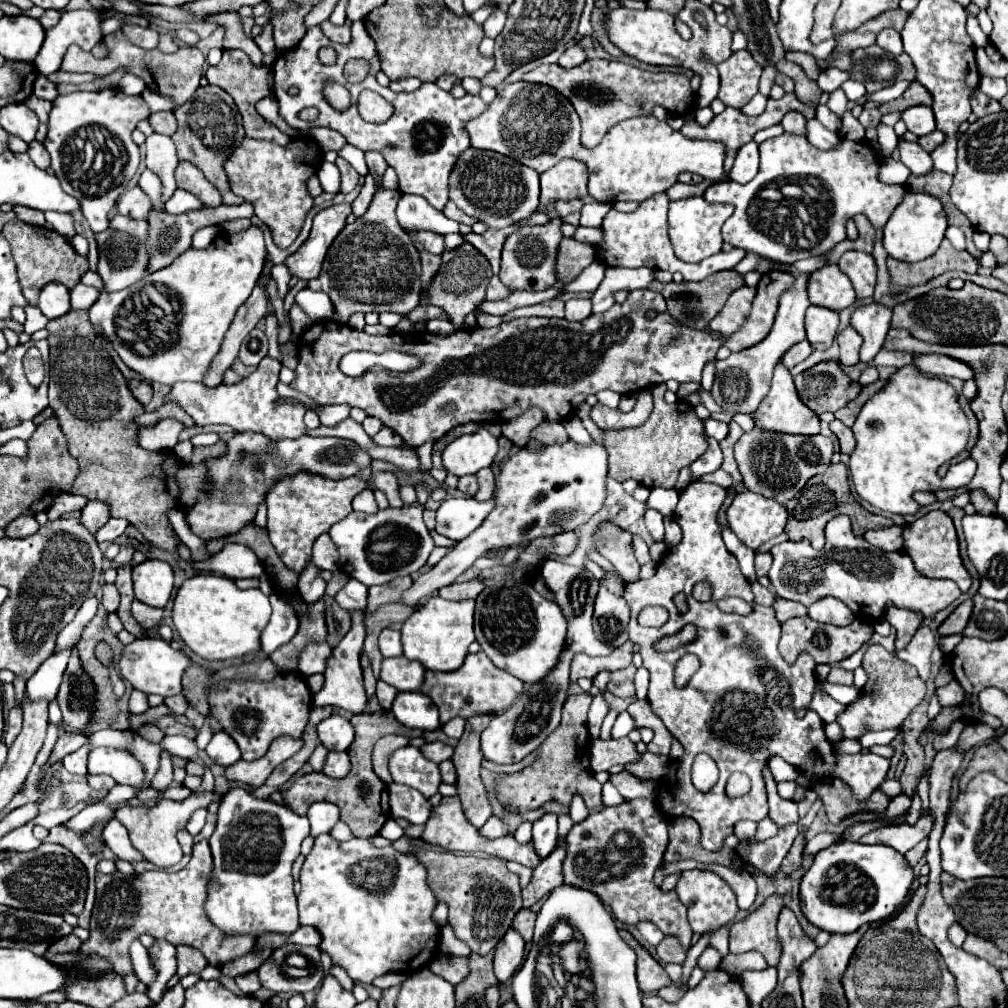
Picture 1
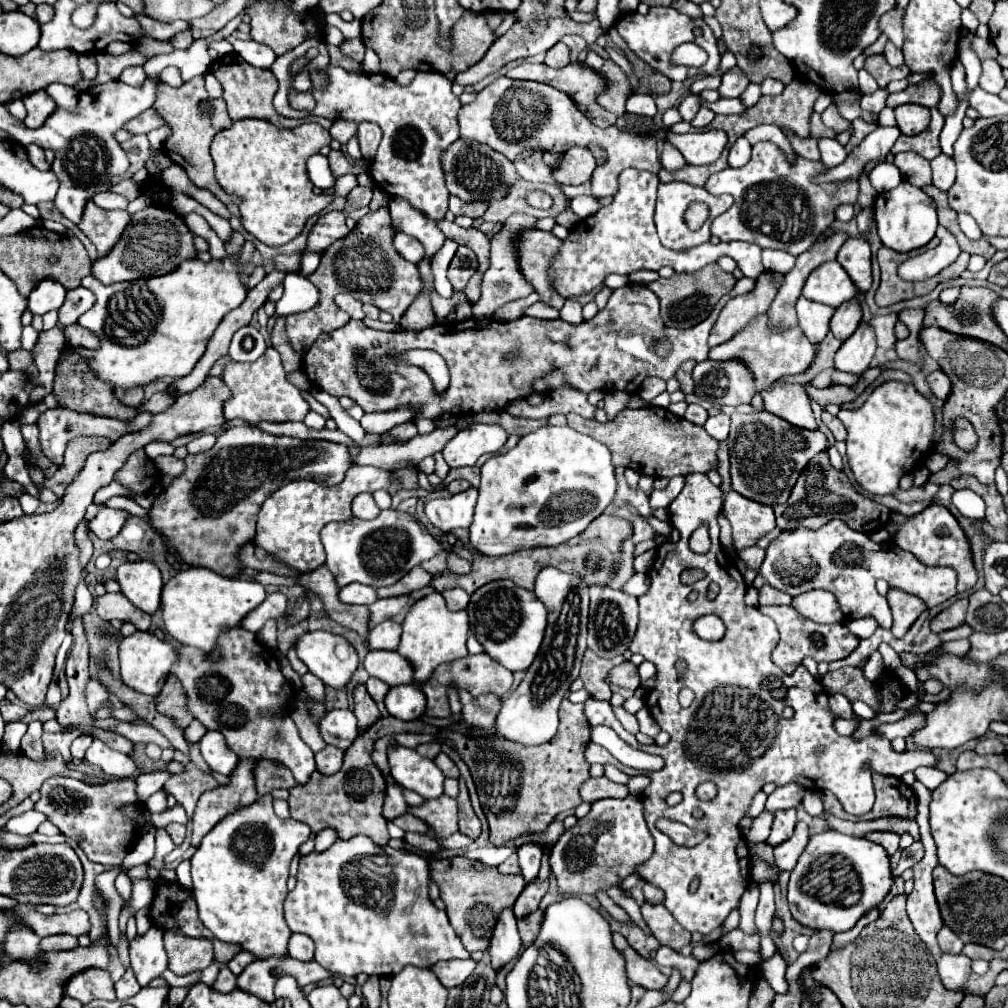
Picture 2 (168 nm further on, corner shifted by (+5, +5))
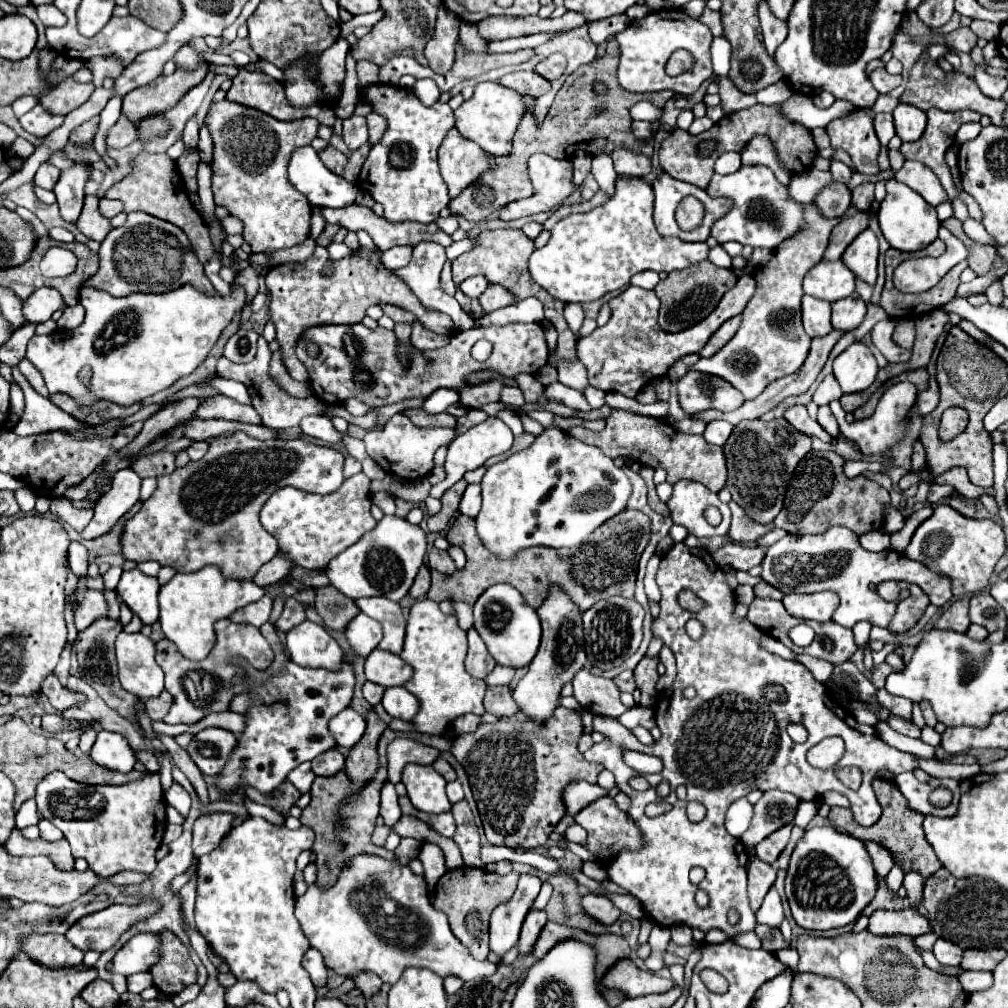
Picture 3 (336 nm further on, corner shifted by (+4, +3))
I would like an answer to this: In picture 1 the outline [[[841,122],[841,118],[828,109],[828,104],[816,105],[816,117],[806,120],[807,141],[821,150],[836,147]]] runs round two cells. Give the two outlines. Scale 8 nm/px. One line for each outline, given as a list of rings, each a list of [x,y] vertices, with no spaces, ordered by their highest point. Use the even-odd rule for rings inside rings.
[[[828,104],[816,105],[816,119],[819,119],[819,122],[830,132],[840,133],[841,118],[828,109]]]
[[[812,117],[806,120],[806,138],[811,145],[826,150],[837,146],[839,134],[830,132],[819,119]]]

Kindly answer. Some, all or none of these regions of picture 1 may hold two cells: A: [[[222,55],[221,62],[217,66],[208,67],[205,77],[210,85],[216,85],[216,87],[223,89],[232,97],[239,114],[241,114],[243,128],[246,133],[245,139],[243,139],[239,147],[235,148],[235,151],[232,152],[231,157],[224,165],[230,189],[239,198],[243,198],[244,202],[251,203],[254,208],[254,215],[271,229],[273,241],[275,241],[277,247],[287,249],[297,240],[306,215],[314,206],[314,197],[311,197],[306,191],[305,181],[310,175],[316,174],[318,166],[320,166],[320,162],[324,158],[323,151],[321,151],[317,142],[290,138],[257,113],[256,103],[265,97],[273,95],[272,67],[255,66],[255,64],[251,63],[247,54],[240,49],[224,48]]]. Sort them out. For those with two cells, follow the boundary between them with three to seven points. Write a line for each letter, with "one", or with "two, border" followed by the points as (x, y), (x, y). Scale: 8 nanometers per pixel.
A: two, border (245, 136), (268, 140), (281, 146), (284, 146), (293, 139)

